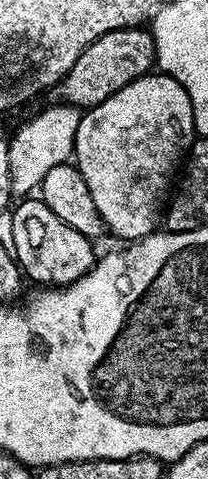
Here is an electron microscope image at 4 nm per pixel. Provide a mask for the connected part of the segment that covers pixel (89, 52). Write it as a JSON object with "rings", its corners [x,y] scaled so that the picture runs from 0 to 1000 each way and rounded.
{"rings":[[[712,58],[514,65],[514,73],[457,81],[457,90],[438,90],[438,98],[418,98],[399,115],[361,123],[361,140],[341,140],[332,154],[264,180],[269,209],[356,219],[394,232],[447,228],[534,207],[553,190],[591,190],[611,173],[697,159],[740,142],[750,123],[736,73]]]}

